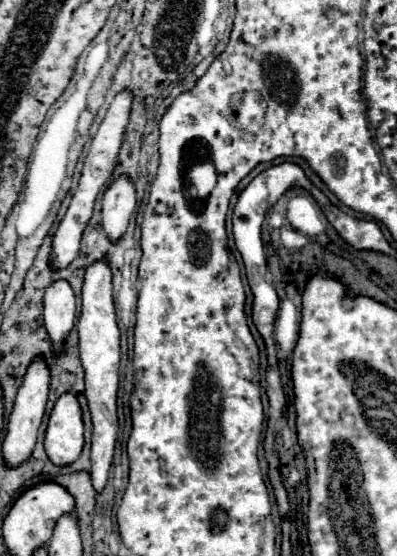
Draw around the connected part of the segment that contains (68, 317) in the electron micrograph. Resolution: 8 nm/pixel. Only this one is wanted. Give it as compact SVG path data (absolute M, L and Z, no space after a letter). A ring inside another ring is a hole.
M56 281L44 295L44 327L48 331L52 351L60 353L76 319L76 297L68 281Z

